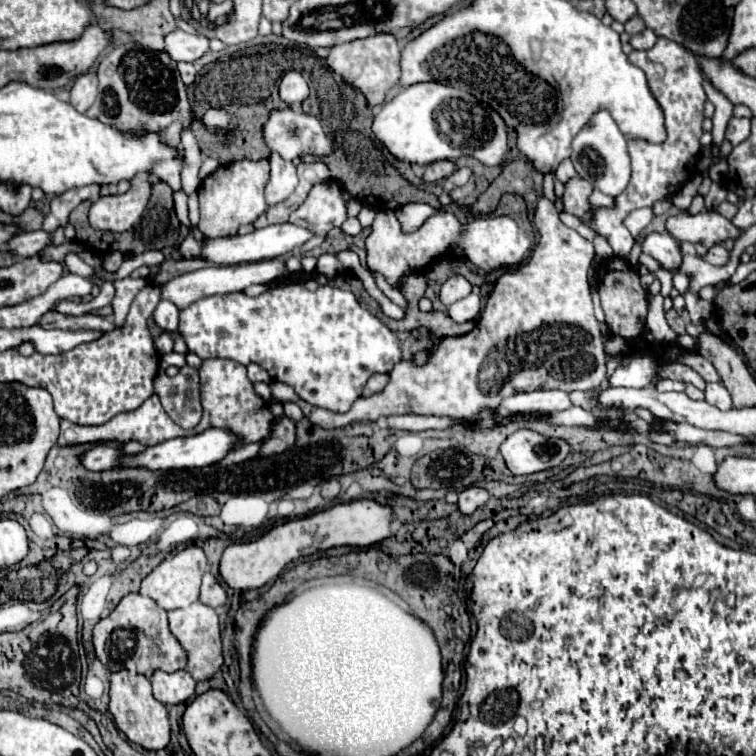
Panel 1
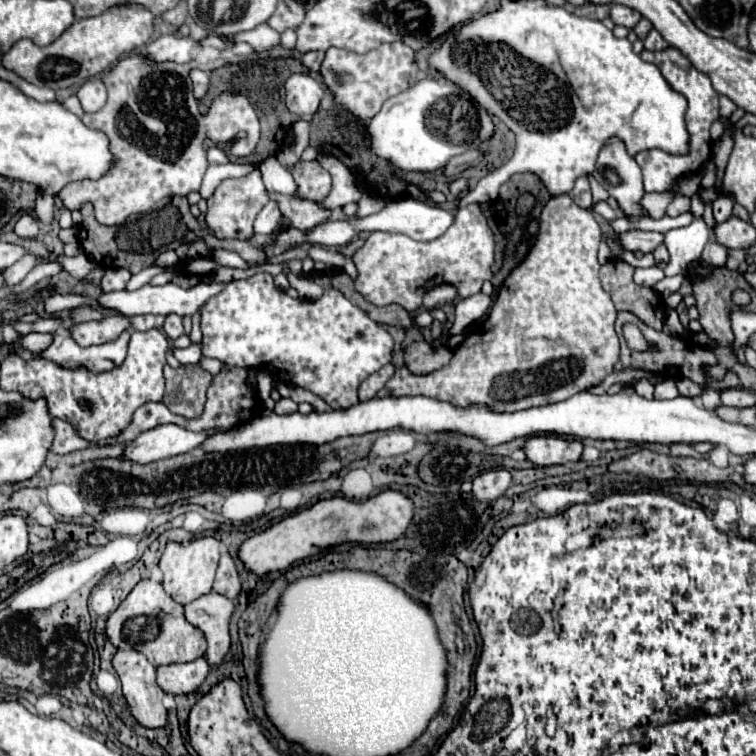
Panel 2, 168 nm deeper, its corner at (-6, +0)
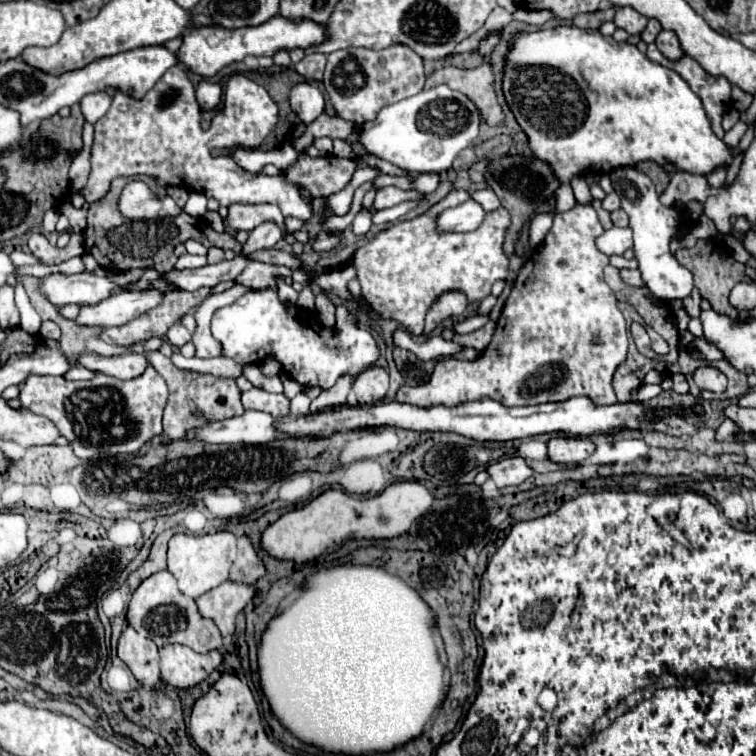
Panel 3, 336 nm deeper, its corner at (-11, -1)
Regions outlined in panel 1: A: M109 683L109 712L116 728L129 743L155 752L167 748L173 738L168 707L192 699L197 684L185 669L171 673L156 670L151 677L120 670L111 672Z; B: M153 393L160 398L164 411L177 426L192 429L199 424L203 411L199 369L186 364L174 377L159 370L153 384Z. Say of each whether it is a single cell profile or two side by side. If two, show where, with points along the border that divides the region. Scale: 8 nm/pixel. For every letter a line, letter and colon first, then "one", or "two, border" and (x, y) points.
A: two, border (149, 677), (148, 680), (152, 694), (161, 703), (168, 706)
B: one

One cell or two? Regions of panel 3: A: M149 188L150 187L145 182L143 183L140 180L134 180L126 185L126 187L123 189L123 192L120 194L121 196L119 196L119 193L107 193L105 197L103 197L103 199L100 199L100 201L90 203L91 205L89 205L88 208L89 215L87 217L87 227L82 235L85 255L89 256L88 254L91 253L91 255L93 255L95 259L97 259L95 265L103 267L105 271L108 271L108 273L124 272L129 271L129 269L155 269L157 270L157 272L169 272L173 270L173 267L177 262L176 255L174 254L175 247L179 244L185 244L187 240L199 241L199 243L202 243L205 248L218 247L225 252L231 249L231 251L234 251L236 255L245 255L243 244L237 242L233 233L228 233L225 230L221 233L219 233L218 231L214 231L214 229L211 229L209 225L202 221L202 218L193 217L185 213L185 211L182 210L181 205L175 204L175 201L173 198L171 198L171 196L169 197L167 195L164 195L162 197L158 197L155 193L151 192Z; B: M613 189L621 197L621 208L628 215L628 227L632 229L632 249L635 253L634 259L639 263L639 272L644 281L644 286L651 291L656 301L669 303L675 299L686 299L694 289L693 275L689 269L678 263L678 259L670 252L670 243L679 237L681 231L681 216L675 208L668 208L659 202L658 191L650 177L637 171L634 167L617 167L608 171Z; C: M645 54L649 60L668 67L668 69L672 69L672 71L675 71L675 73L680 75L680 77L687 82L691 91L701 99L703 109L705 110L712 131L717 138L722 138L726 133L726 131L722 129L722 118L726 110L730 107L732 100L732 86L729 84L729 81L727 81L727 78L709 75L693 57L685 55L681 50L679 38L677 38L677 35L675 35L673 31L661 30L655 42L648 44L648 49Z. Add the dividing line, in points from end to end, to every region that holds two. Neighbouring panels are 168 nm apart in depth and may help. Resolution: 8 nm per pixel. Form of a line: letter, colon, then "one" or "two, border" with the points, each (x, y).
A: two, border (120, 196), (117, 201), (118, 208), (129, 219), (164, 219), (175, 216), (181, 209)
B: one
C: two, border (654, 42), (658, 50), (672, 60), (677, 59), (683, 53)

